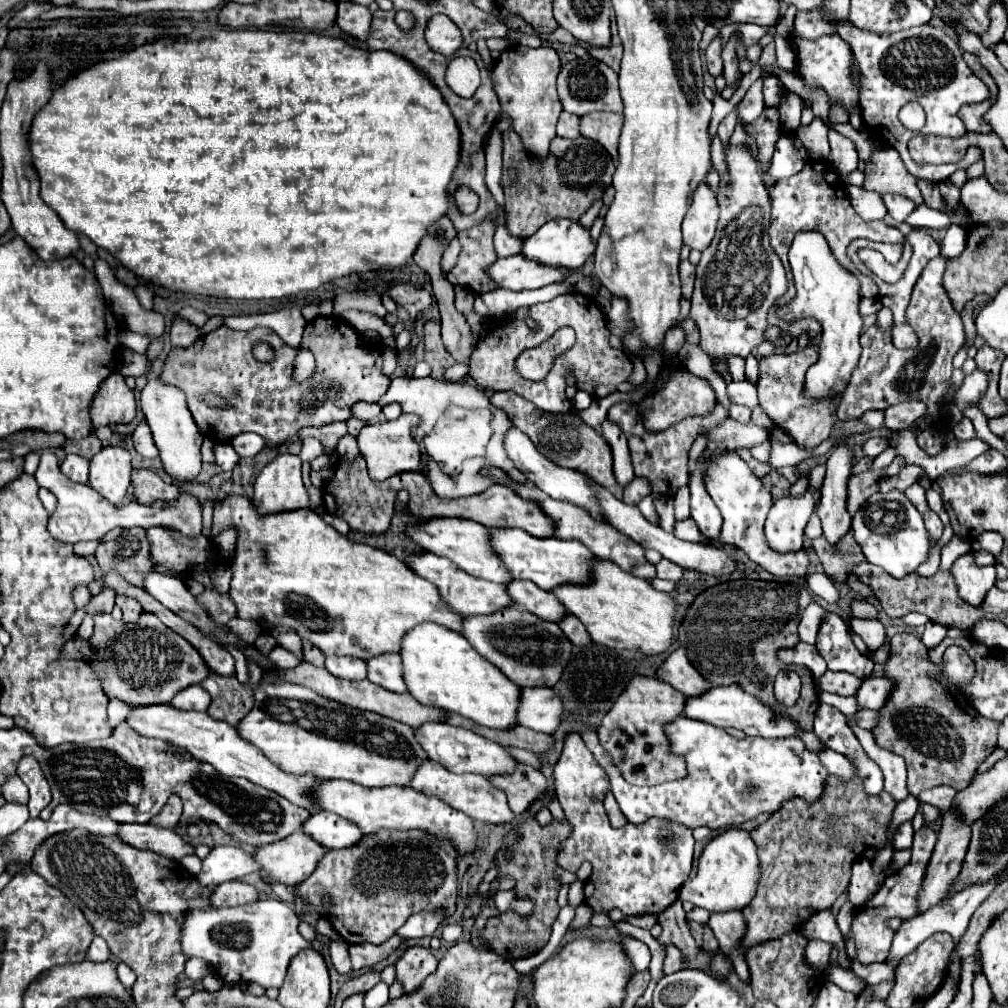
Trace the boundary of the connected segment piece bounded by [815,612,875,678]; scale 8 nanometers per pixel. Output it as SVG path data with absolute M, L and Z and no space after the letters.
M829 612L825 622L821 624L815 646L827 662L827 668L833 672L851 672L859 678L871 676L873 672L875 664L859 654L859 650L853 644L849 626L835 612Z

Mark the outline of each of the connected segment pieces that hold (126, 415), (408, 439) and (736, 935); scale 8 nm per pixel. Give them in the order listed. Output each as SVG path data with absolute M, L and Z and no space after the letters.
M111 372L111 376L101 384L93 406L91 420L93 426L111 426L111 424L129 424L135 418L135 396L127 386L125 377L119 372Z
M403 414L393 422L379 422L375 426L365 426L359 436L357 436L357 444L359 444L359 452L363 454L365 462L367 462L367 470L371 474L373 480L385 480L391 478L393 474L401 474L401 472L417 472L421 466L421 450L419 444L413 440L411 436L411 428L417 426L417 416L413 414Z
M737 910L733 912L721 912L721 914L711 914L709 918L709 928L713 930L717 942L719 942L719 948L721 952L725 952L733 964L733 970L735 974L739 976L741 982L749 984L751 978L749 978L749 968L747 968L747 962L745 962L745 956L741 954L741 940L745 936L745 930L747 930L747 922L745 922L745 916Z

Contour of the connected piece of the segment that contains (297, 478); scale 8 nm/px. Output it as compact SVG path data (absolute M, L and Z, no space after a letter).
M293 454L277 456L269 466L265 466L261 470L261 474L257 476L253 488L255 488L253 504L255 504L255 508L261 516L277 514L277 512L291 512L291 510L297 510L297 508L309 508L309 510L313 510L321 516L325 514L323 506L313 508L311 502L309 502L309 494L303 486L303 480L301 480L301 458L299 456L293 456Z

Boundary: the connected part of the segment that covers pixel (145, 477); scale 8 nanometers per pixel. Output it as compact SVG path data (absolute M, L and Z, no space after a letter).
M133 470L133 486L139 504L153 504L157 500L173 502L179 496L179 488L175 484L163 482L151 470Z

